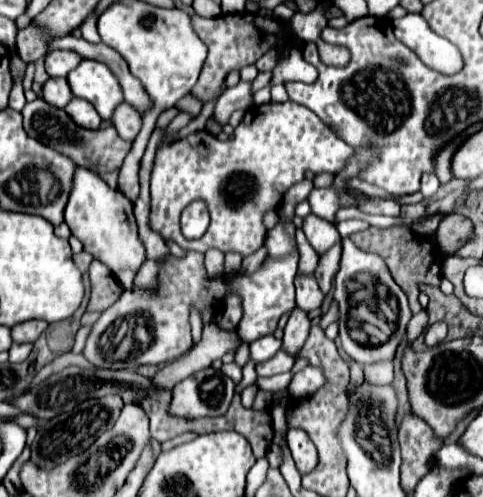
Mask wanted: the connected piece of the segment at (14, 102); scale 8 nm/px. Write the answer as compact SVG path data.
M16 83L16 85L14 85L14 89L12 89L12 93L10 93L8 105L10 105L12 109L16 109L16 111L22 111L22 107L26 105L24 91L22 91L22 83Z

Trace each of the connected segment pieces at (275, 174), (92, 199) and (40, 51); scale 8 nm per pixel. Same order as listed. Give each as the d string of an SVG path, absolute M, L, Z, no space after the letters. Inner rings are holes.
M286 101L286 103L268 103L268 105L256 105L246 111L242 123L234 129L234 137L220 141L210 131L196 131L190 133L184 139L178 139L170 145L164 145L158 149L154 169L152 169L152 181L150 181L150 197L152 197L152 209L150 209L150 225L164 237L174 239L182 249L186 251L200 251L206 253L206 269L210 275L224 273L224 253L226 251L238 251L244 257L254 253L258 247L262 247L266 239L266 225L264 225L264 213L276 211L282 203L284 193L306 179L306 173L312 171L312 175L318 173L340 173L344 171L348 159L354 155L352 147L348 147L346 141L342 141L336 133L328 129L326 123L322 123L316 113L310 109ZM192 201L204 201L210 211L210 231L202 235L200 239L186 239L182 235L180 216L182 209L188 207Z
M76 167L74 171L72 191L64 209L64 221L68 223L72 235L82 241L84 251L106 263L112 271L124 267L140 269L140 265L146 261L130 201L120 191L112 191L96 173L84 167Z
M36 27L18 31L16 47L18 47L18 55L26 63L32 63L44 55L44 39L40 39L40 31L36 31Z

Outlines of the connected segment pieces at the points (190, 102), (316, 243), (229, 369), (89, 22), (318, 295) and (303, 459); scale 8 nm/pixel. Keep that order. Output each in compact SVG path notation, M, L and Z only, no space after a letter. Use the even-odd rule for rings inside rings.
M188 93L182 101L176 103L176 107L178 107L180 111L190 111L192 115L198 115L200 109L202 109L202 101L200 101L198 97L194 97L192 93Z
M312 213L304 219L302 231L306 233L308 243L314 247L314 251L318 255L324 255L330 247L334 247L336 243L342 241L342 237L336 231L336 225L334 223L324 221L324 219L320 219L320 217L312 215Z
M226 363L226 365L222 365L222 371L224 371L224 375L228 375L234 383L240 383L242 381L242 367L238 365L238 363Z
M92 11L86 19L84 19L84 23L80 25L80 35L84 37L84 39L88 39L90 43L96 43L96 41L100 41L100 35L98 35L98 31L96 31L96 11Z
M306 273L306 275L296 275L296 305L300 305L304 311L312 311L320 307L324 301L324 295L318 287L316 275Z
M290 429L288 431L288 447L292 451L292 457L296 461L296 469L300 471L300 475L308 475L318 463L316 447L310 441L308 433L302 429Z

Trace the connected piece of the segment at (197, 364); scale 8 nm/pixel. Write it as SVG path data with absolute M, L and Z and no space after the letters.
M204 311L202 321L204 321L202 341L194 349L190 349L186 355L168 363L162 371L158 371L154 375L156 383L160 383L160 387L174 387L178 383L178 379L184 379L184 377L192 375L194 371L200 371L200 369L212 365L212 361L220 359L226 351L238 349L240 337L236 335L236 331L220 329L214 323L212 311Z

